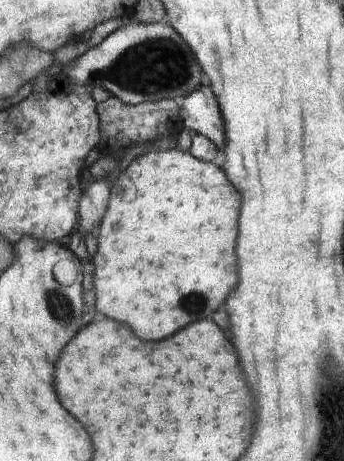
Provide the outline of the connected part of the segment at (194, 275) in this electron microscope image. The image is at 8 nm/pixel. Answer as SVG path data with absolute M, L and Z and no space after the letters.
M177 147L165 148L157 151L147 151L143 155L139 155L127 167L126 171L121 172L114 181L112 195L108 203L108 208L103 218L100 236L98 237L97 253L93 255L92 262L95 269L95 295L97 297L97 307L101 313L105 313L111 319L123 321L127 325L131 325L135 329L135 333L139 333L139 337L143 337L143 341L161 341L167 339L171 335L175 335L177 331L181 331L183 327L199 321L199 319L207 319L211 317L229 297L229 293L237 287L239 283L239 265L237 265L237 237L239 237L239 215L241 215L241 207L243 207L243 197L241 193L231 185L229 177L215 165L215 163L205 163L202 159L195 157L191 153L183 153Z

